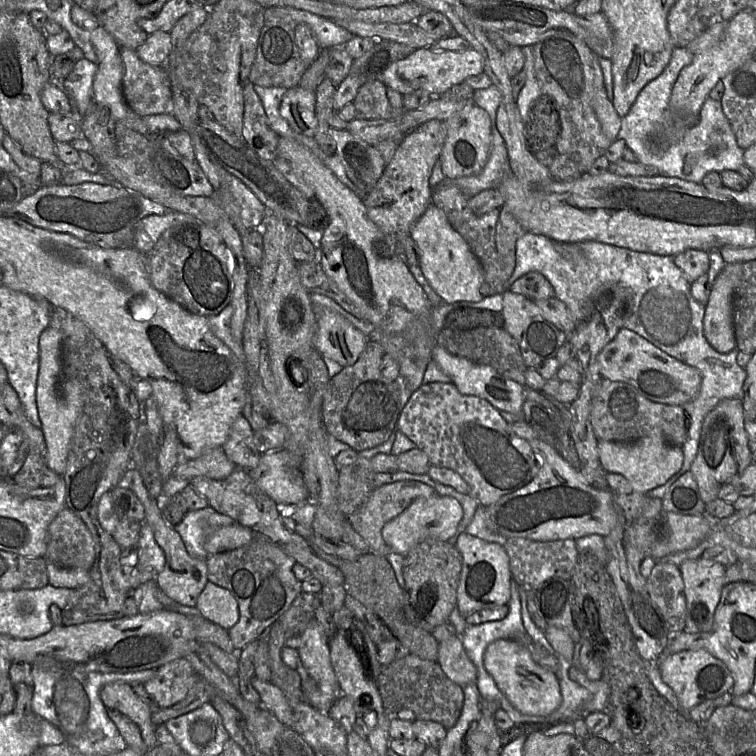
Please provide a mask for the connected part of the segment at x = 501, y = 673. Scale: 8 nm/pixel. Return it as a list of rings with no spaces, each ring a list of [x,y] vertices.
[[[499,639],[492,642],[484,654],[484,666],[501,692],[522,714],[545,716],[560,706],[561,694],[557,676],[547,668],[538,665],[524,644],[512,639]]]

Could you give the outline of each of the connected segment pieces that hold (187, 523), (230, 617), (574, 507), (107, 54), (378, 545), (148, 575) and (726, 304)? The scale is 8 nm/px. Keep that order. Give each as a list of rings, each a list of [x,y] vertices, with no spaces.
[[[208,505],[198,511],[188,511],[183,520],[174,526],[180,534],[187,552],[194,558],[207,560],[209,554],[204,548],[206,534],[203,531],[203,521],[212,514],[222,514]]]
[[[210,581],[201,592],[196,607],[205,619],[228,631],[239,620],[239,607],[235,597],[227,589]]]
[[[539,438],[529,441],[538,460],[537,475],[524,487],[486,507],[488,528],[505,538],[534,541],[578,539],[591,534],[607,536],[615,524],[615,509],[609,491],[589,484],[558,451]]]
[[[74,3],[71,8],[71,18],[76,25],[89,33],[97,56],[98,69],[93,81],[94,102],[106,107],[115,121],[125,119],[132,110],[127,105],[122,92],[123,63],[119,46],[114,38],[99,23],[94,12],[85,11]]]
[[[416,480],[383,484],[375,488],[363,505],[348,518],[355,531],[366,541],[370,551],[386,557],[392,551],[382,536],[384,525],[401,514],[417,498],[436,495],[438,493],[434,488]]]
[[[144,521],[138,542],[122,549],[121,571],[127,581],[127,590],[133,591],[141,584],[154,580],[165,566],[165,553],[157,544],[152,528]]]
[[[743,263],[726,264],[718,273],[704,314],[704,336],[719,353],[729,353],[736,347],[733,324],[733,296],[743,273]]]

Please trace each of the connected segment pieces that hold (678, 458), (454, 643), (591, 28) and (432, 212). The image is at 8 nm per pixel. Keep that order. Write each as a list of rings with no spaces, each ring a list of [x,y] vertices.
[[[649,435],[630,443],[597,440],[600,464],[606,472],[623,475],[633,491],[646,494],[666,483],[683,464],[683,448],[668,444],[662,435]]]
[[[452,635],[449,639],[439,642],[436,662],[445,675],[462,688],[474,684],[477,680],[477,667],[468,657],[462,638],[458,635]]]
[[[600,12],[578,17],[578,22],[587,30],[587,46],[600,58],[611,59],[613,54],[613,30],[605,15]]]
[[[433,202],[412,225],[410,236],[420,249],[419,266],[423,274],[444,302],[479,302],[484,298],[481,294],[483,269],[478,258]]]

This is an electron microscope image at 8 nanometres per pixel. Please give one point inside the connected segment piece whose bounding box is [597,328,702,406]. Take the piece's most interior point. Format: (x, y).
(628, 357)

